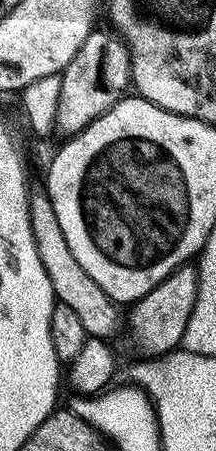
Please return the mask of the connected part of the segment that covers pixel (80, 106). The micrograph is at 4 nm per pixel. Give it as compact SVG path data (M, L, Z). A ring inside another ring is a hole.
M94 30L79 46L75 58L60 73L62 86L58 109L55 111L56 135L68 138L77 135L88 124L95 122L107 110L111 110L130 91L129 48L116 31Z

